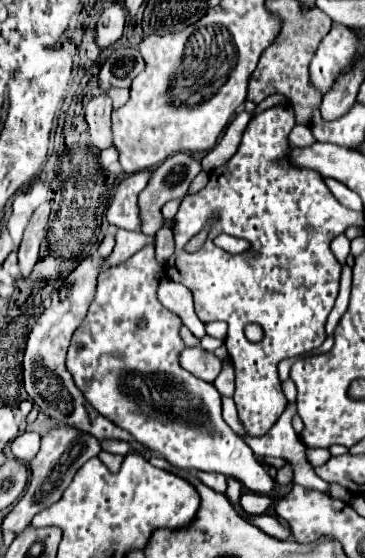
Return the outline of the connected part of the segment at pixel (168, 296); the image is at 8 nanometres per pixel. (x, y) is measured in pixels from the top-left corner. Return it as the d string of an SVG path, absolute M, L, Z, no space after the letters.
M163 278L159 284L159 300L161 300L161 304L167 306L167 310L175 312L198 339L205 336L205 324L197 318L197 314L193 310L193 296L191 296L189 288Z

